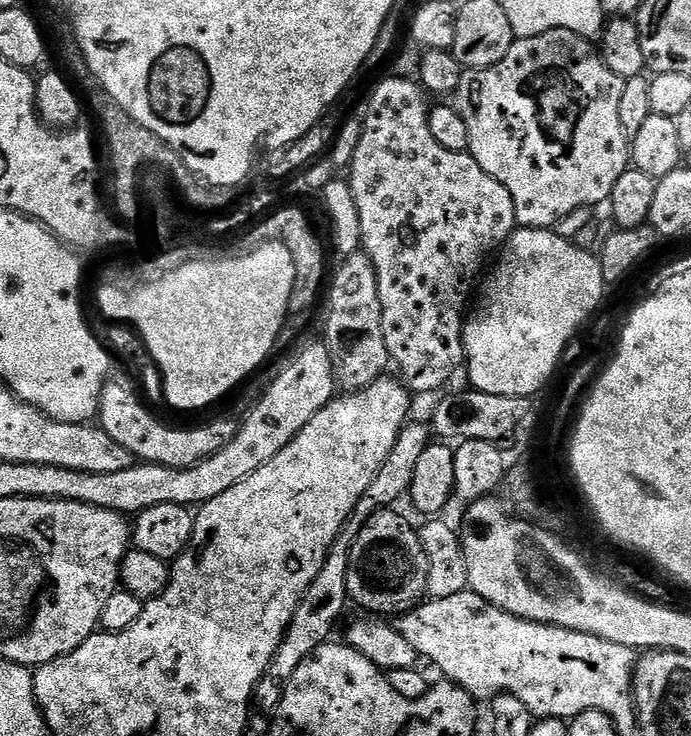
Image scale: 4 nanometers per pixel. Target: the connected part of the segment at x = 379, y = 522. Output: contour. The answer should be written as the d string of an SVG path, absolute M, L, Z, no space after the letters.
M396 510L375 512L350 550L346 586L353 605L380 618L399 618L421 603L428 591L428 559L414 524L412 528L411 522Z

